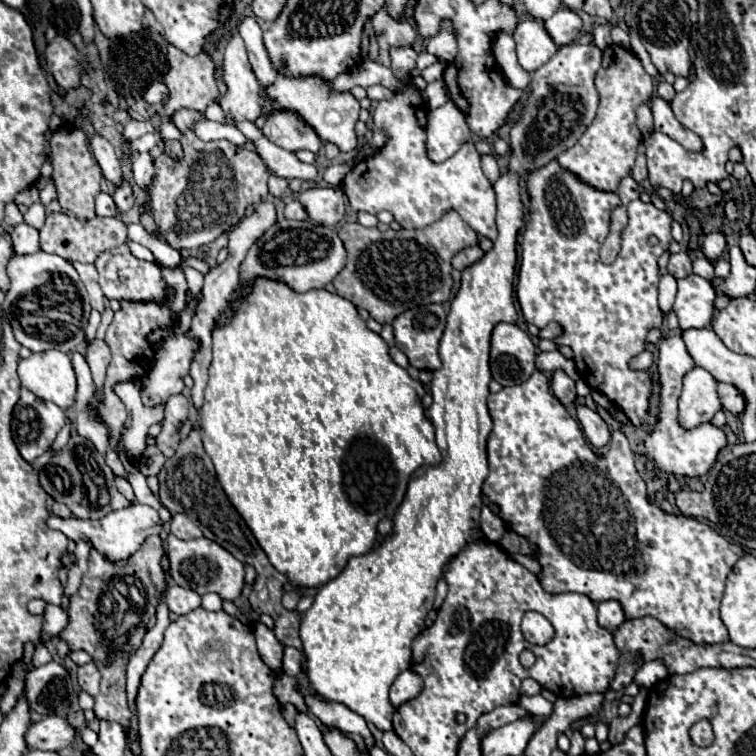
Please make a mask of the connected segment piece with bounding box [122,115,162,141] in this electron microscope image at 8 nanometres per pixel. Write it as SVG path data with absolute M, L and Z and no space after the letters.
M154 115L154 117L150 117L150 121L130 121L130 123L126 123L126 125L124 125L122 135L124 135L124 139L126 139L126 141L136 139L136 137L140 137L140 135L144 135L144 133L152 131L156 125L160 125L160 121L162 121L162 119L158 119L156 115Z

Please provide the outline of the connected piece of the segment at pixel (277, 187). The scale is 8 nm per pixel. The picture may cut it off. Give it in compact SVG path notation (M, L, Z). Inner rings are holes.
M270 175L268 179L268 189L269 192L275 196L280 197L281 194L288 189L289 183L288 180L282 179L280 177L277 177L275 175Z

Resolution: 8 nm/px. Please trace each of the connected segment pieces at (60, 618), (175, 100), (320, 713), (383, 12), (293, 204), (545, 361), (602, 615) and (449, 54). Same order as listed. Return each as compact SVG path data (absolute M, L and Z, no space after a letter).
M48 603L42 617L44 617L44 625L42 625L42 631L40 631L40 641L42 643L46 643L54 637L60 637L60 633L68 625L68 611L62 605Z
M168 45L166 61L168 61L168 69L166 69L166 75L164 75L164 83L166 83L166 87L170 89L168 103L164 105L166 115L174 113L174 111L180 109L180 107L188 107L188 109L204 111L210 103L214 103L214 101L220 99L216 81L214 81L214 77L212 77L212 73L214 73L214 61L210 59L208 53L200 51L198 55L190 57L190 55L182 53L180 49Z
M306 695L306 703L310 707L310 711L326 725L334 725L338 729L342 729L344 733L358 733L364 737L364 741L368 745L374 745L374 739L368 731L368 725L364 721L364 717L360 717L358 713L354 713L352 709L348 709L346 705L340 703L326 703L320 701L314 695Z
M384 5L374 17L372 17L378 45L380 45L380 61L382 65L390 65L390 49L392 47L412 47L416 41L416 29L410 25L408 19L392 17L388 13L388 7Z
M290 201L288 205L286 205L286 209L284 209L284 215L288 217L288 219L300 219L300 221L304 221L306 217L308 217L308 213L306 213L306 209L304 209L304 205L300 203L300 201Z
M558 351L538 353L538 355L536 355L536 367L538 367L540 371L558 371L558 369L562 369L562 371L566 371L574 381L580 377L580 375L576 373L574 361L572 361L572 359L566 359L566 357L560 355Z
M602 601L596 607L598 607L598 623L606 631L614 633L624 623L624 611L618 601Z
M444 19L440 25L438 35L434 35L428 45L426 51L436 55L442 63L450 63L454 61L456 53L458 53L458 43L456 43L456 27L450 19Z

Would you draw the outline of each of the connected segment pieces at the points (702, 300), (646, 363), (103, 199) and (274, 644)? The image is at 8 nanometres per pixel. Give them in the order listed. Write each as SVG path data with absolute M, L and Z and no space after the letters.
M688 275L678 281L678 293L674 301L674 313L680 319L682 329L700 329L710 325L714 315L716 293L710 281L700 275Z
M644 351L644 353L640 353L640 357L634 357L630 361L630 365L632 365L632 369L648 369L652 365L652 361L654 361L652 351Z
M98 193L98 197L96 197L96 215L102 215L102 217L114 217L116 215L116 207L114 207L112 197L108 193Z
M256 623L254 633L256 633L256 643L258 643L258 649L260 649L260 657L264 657L264 663L272 671L280 671L282 669L284 645L276 639L274 631L268 629L264 623Z

